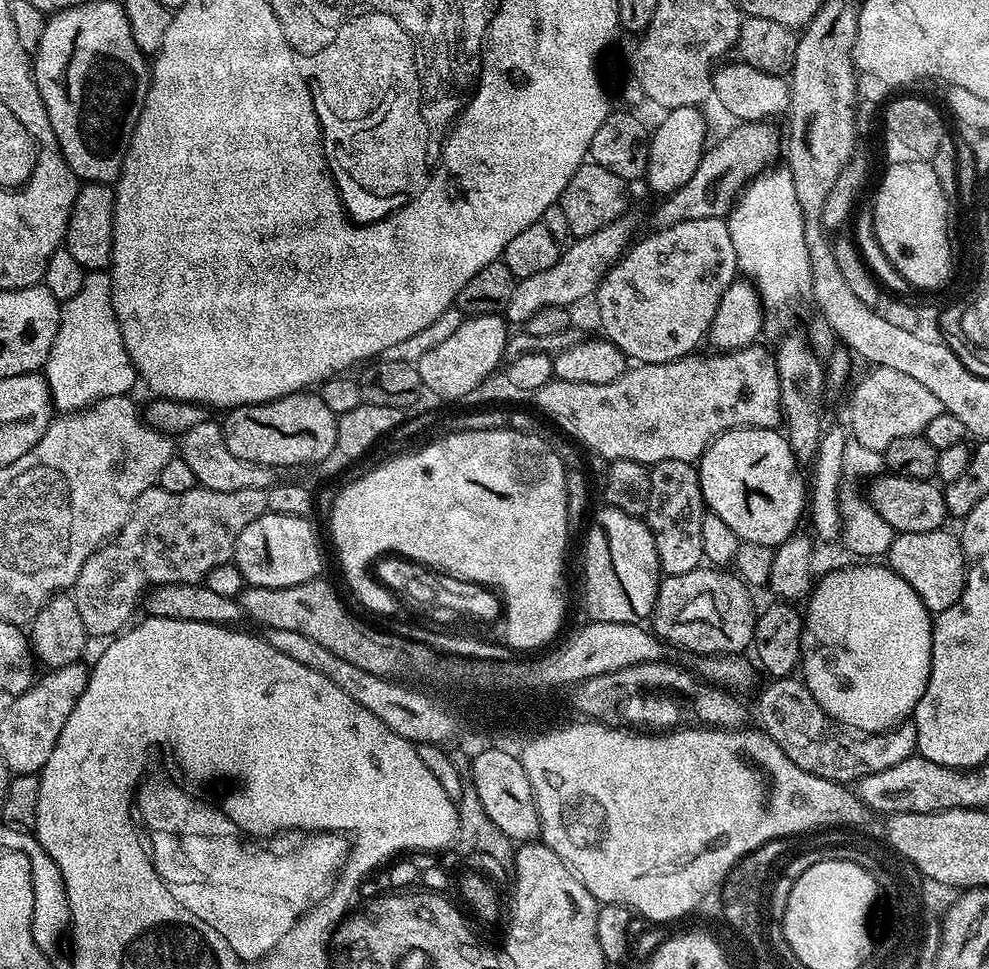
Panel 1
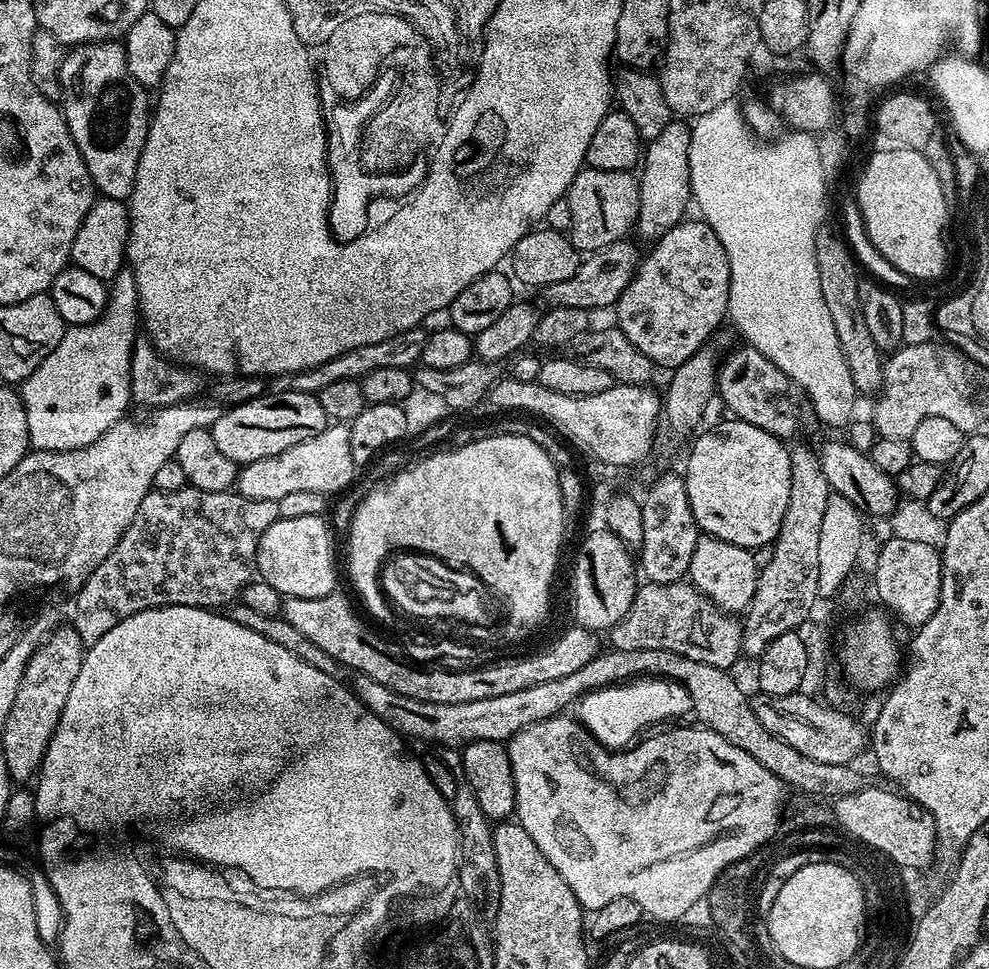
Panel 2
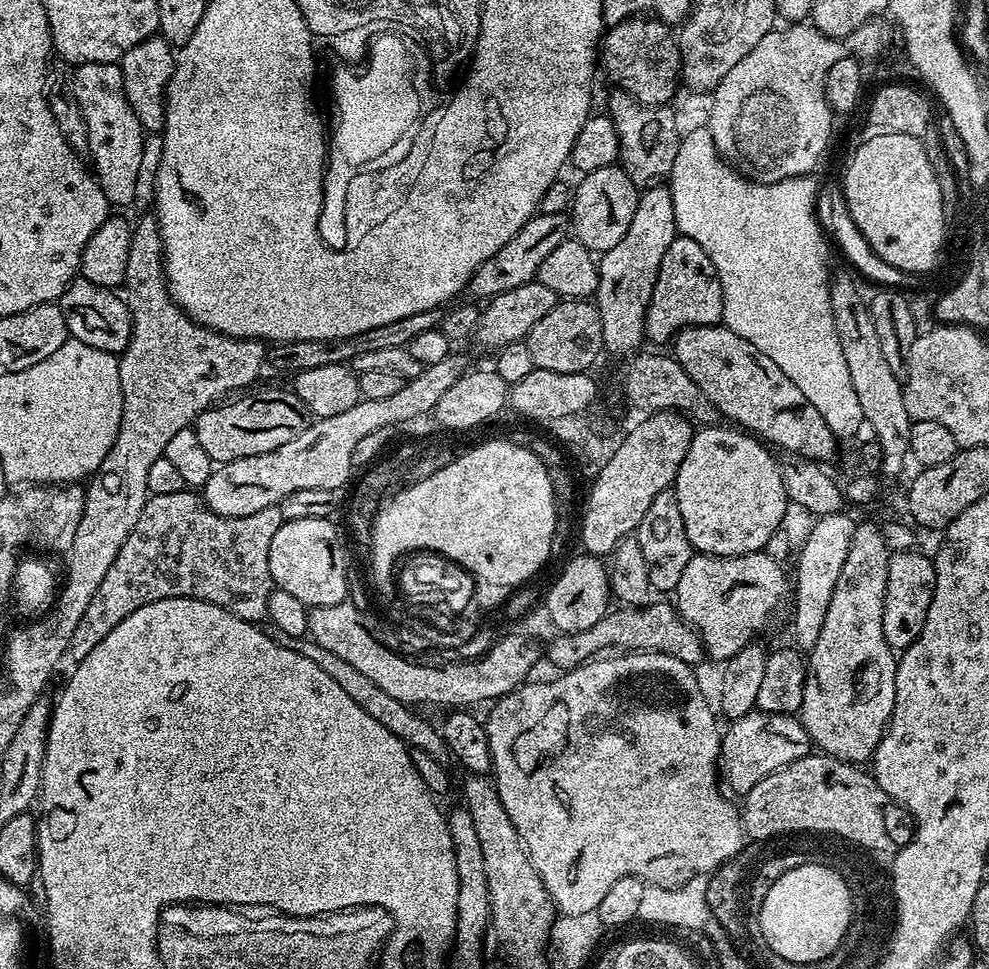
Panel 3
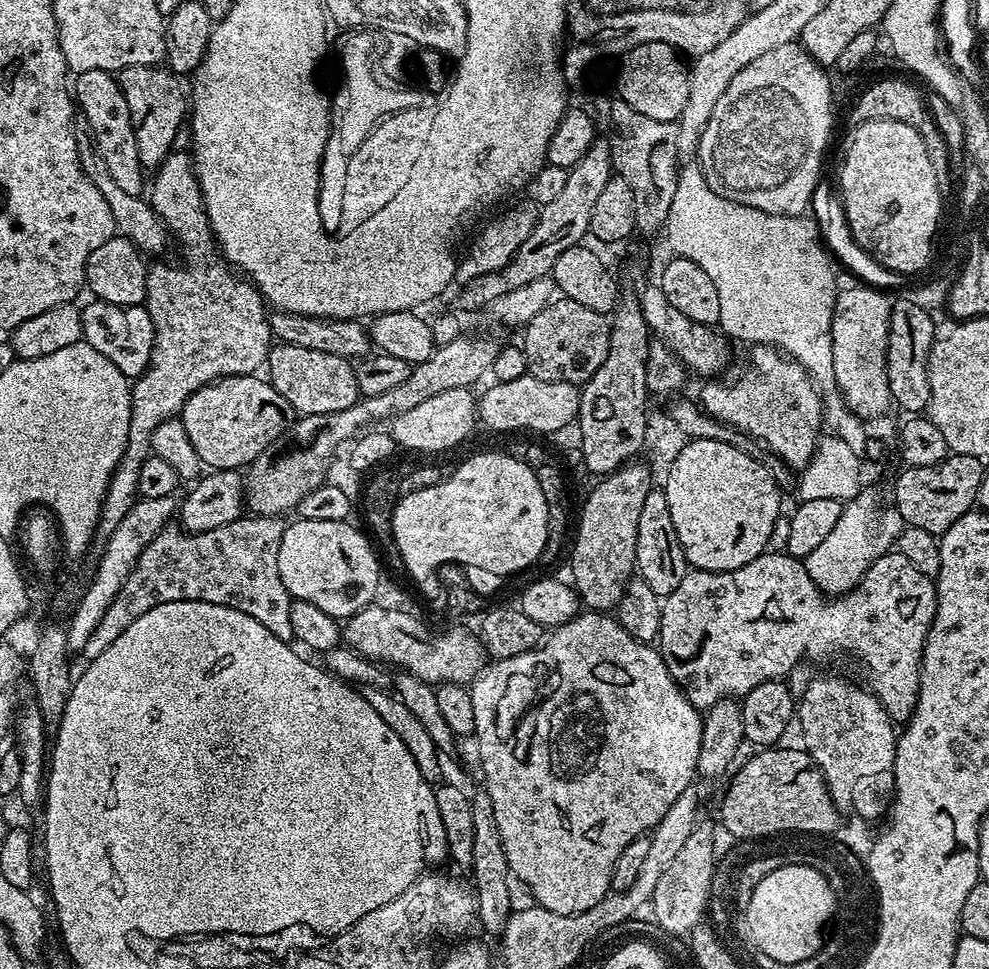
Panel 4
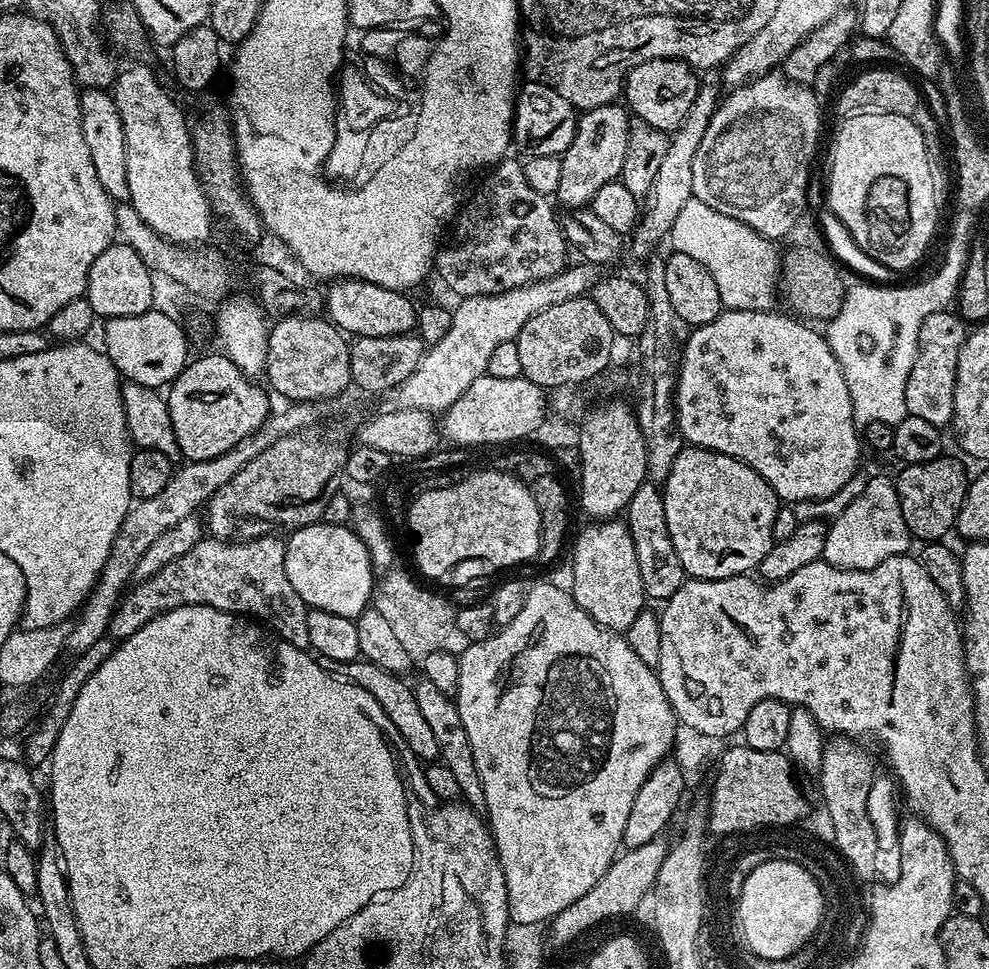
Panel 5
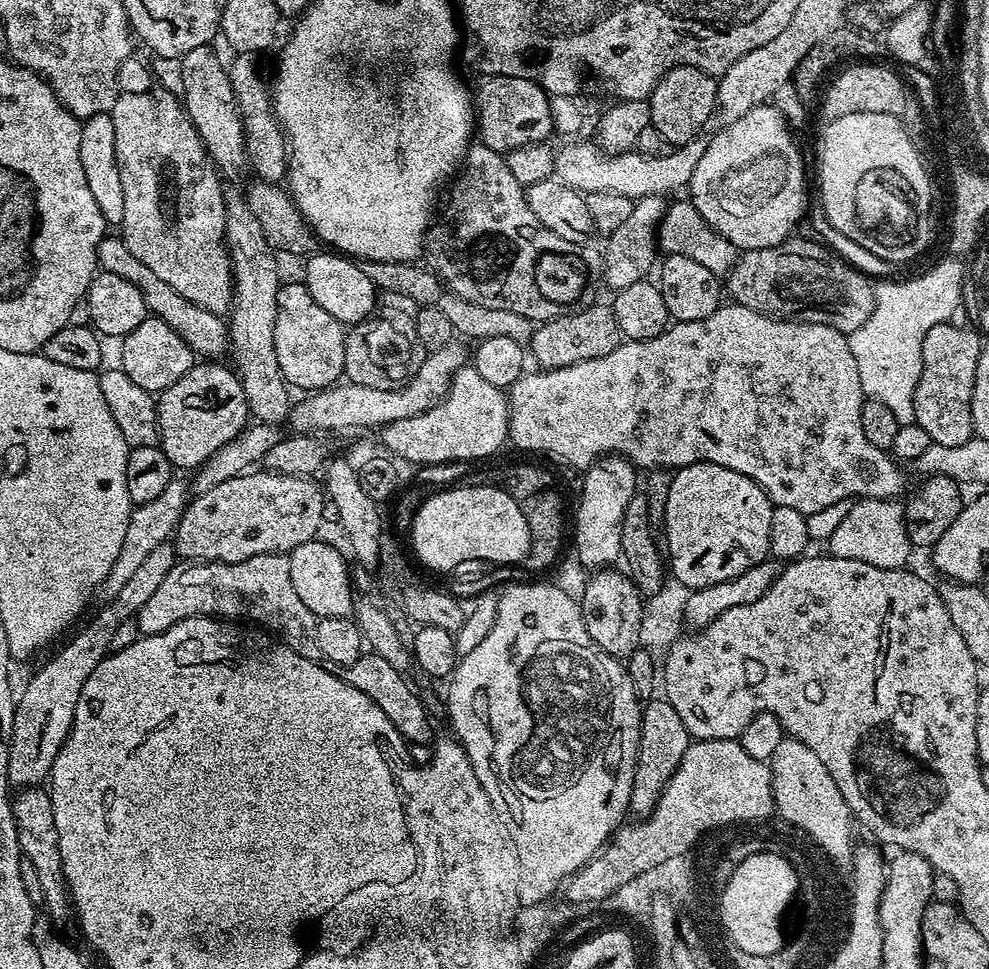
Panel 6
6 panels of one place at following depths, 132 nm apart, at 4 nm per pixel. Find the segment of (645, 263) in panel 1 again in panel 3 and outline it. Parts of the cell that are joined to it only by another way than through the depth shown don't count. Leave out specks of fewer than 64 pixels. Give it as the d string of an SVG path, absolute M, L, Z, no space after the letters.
M677 235L662 258L660 273L652 291L652 300L648 303L644 334L649 341L671 341L677 332L685 327L705 327L708 324L720 324L724 319L724 295L716 267L711 258L694 242L694 238Z

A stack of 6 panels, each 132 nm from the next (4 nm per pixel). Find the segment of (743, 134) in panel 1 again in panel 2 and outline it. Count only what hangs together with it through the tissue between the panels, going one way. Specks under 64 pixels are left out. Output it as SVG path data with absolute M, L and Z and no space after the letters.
M625 238L618 242L610 242L597 252L587 253L581 259L578 270L566 282L554 282L542 290L545 305L548 308L561 308L562 306L574 306L578 310L589 314L595 313L595 308L611 309L616 299L626 290L628 283L632 281L632 273L642 259L641 252L636 250L636 244L632 238Z

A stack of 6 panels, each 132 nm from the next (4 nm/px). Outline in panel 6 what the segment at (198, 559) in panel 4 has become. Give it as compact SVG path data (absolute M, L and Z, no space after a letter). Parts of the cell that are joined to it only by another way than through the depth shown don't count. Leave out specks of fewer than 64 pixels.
M279 552L258 554L254 558L229 564L221 560L178 562L168 571L166 578L158 585L158 590L147 600L146 606L138 610L134 621L140 636L153 636L195 616L239 618L244 622L257 620L260 624L269 624L273 628L271 631L290 650L302 654L302 658L314 661L321 659L318 618L306 610L302 598L298 598L294 582L290 582L290 562L287 555Z

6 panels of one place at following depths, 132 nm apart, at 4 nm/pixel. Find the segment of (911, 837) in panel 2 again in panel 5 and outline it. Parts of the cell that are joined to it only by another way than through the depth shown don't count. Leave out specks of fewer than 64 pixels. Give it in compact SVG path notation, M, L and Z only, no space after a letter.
M739 747L719 753L724 768L720 768L718 773L712 824L716 824L720 832L728 832L728 828L745 828L748 824L764 824L765 821L804 820L804 792L796 781L797 773L787 755L783 751Z

